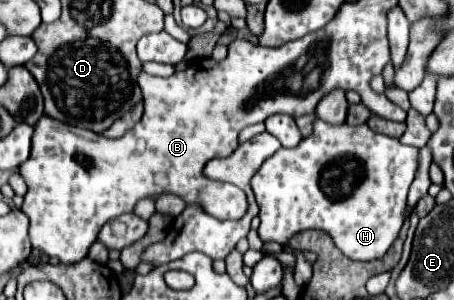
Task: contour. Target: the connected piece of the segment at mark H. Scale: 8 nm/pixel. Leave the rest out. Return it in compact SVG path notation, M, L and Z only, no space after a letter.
M317 118L313 134L303 138L295 148L281 148L267 158L251 180L255 200L259 206L259 238L263 242L279 242L287 246L291 236L303 230L327 232L335 246L351 260L377 260L395 242L403 220L407 190L417 170L417 148L403 146L397 138L373 132L367 124L361 126L333 126Z

